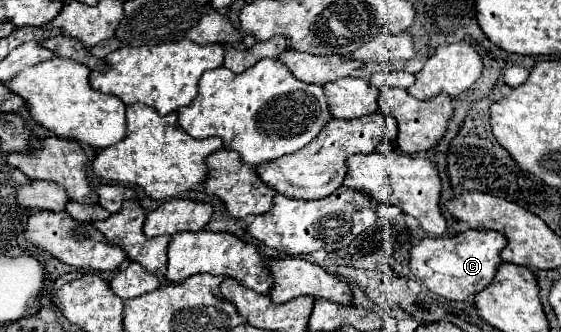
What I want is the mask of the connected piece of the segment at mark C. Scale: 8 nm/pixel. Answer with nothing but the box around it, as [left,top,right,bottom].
[410,229,506,301]

